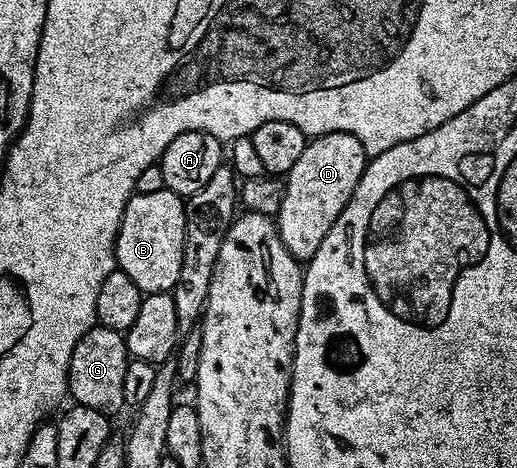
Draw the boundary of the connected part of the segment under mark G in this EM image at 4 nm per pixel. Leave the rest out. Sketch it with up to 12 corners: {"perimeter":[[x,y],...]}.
{"perimeter":[[96,324],[69,359],[76,405],[122,410],[126,336]]}

